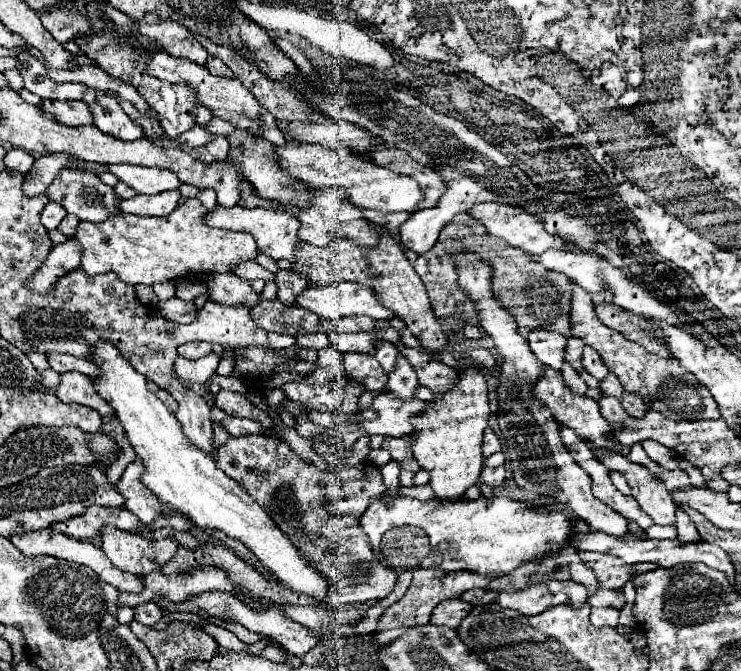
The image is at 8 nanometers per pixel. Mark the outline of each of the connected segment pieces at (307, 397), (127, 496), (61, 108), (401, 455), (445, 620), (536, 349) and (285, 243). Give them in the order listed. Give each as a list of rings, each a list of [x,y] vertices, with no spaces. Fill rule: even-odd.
[[[326,346],[318,350],[316,370],[306,380],[286,382],[282,390],[288,398],[304,404],[306,412],[333,411],[336,409],[336,399],[338,407],[341,407],[348,394],[351,395],[350,387],[346,389],[348,380],[350,378],[342,366],[342,354],[334,350],[334,346]]]
[[[132,462],[126,466],[124,474],[120,476],[116,490],[126,500],[124,508],[128,508],[132,514],[136,514],[144,526],[150,526],[162,514],[162,504],[142,484],[140,478],[142,478],[142,462]]]
[[[42,100],[40,104],[46,114],[54,114],[64,126],[86,126],[92,124],[92,114],[84,102],[62,102],[62,100]]]
[[[388,436],[388,438],[384,438],[382,448],[390,452],[390,458],[394,462],[398,462],[402,466],[402,470],[416,474],[420,470],[420,466],[414,462],[414,456],[412,456],[412,450],[410,450],[410,440],[412,440],[410,436],[402,436],[402,438],[390,438]]]
[[[456,598],[456,600],[446,600],[440,602],[434,612],[432,612],[432,620],[430,624],[438,624],[438,626],[450,626],[450,628],[458,628],[462,618],[466,614],[472,612],[472,604]]]
[[[534,330],[528,334],[528,342],[530,342],[530,350],[544,366],[552,370],[560,370],[560,366],[564,364],[562,358],[566,346],[566,338],[562,334],[550,330]]]
[[[216,206],[212,212],[206,214],[206,222],[210,226],[216,228],[226,228],[226,230],[234,230],[234,232],[248,232],[254,236],[258,252],[274,258],[274,260],[290,260],[294,262],[294,246],[298,244],[298,228],[300,222],[286,214],[286,212],[278,212],[278,210],[268,210],[268,208],[242,208],[242,206],[234,206],[234,208],[224,208],[224,206]]]

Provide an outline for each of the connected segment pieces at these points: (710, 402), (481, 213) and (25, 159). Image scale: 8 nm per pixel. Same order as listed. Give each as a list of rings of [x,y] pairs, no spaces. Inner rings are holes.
[[[574,286],[572,294],[572,336],[582,338],[588,346],[598,350],[602,362],[606,368],[618,376],[622,382],[624,390],[632,390],[634,394],[642,394],[642,400],[652,408],[662,412],[670,420],[694,420],[694,418],[704,418],[704,420],[718,420],[720,410],[716,408],[716,402],[712,394],[702,386],[694,386],[694,376],[686,370],[678,370],[678,360],[676,358],[660,358],[658,354],[646,352],[640,344],[626,340],[620,332],[604,326],[594,312],[594,304],[590,302],[590,294],[582,290],[580,286]]]
[[[494,202],[494,204],[478,204],[478,206],[472,208],[472,216],[474,216],[476,220],[480,220],[480,222],[486,226],[488,234],[498,236],[498,238],[504,238],[508,244],[518,246],[518,248],[526,250],[528,254],[536,254],[536,256],[540,256],[540,254],[544,254],[548,248],[576,250],[576,248],[572,248],[572,244],[564,242],[558,234],[550,234],[550,232],[546,232],[544,222],[542,222],[540,218],[536,218],[534,214],[524,212],[520,206],[498,204],[498,202]]]
[[[12,148],[12,150],[6,154],[4,164],[6,164],[6,168],[10,168],[10,170],[18,170],[18,172],[26,174],[26,172],[32,168],[32,164],[34,164],[34,156],[32,156],[30,152],[26,152],[26,150]]]

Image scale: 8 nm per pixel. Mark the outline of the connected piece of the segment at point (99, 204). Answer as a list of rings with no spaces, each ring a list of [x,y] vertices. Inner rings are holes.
[[[78,168],[60,170],[58,176],[54,178],[54,182],[46,188],[46,196],[50,200],[62,204],[66,208],[66,212],[70,212],[70,214],[74,214],[86,222],[102,222],[104,218],[120,212],[116,206],[120,202],[120,198],[114,194],[114,190],[110,186],[106,186],[104,182],[100,182],[98,174],[78,170]]]

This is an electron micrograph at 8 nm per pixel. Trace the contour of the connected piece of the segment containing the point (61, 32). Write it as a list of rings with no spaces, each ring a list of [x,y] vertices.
[[[52,10],[42,14],[44,28],[58,40],[60,44],[68,40],[78,40],[82,34],[90,30],[90,20],[78,12],[72,10]]]

